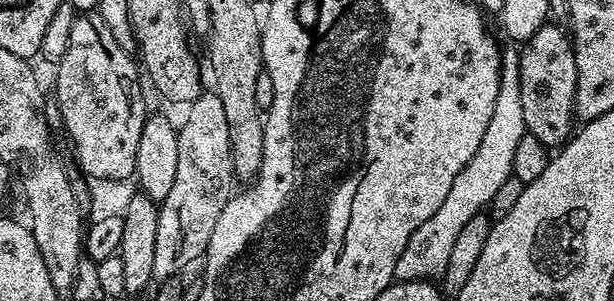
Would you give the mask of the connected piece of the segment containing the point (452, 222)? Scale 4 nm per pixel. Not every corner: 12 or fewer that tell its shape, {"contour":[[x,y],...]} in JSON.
{"contour":[[518,46],[471,163],[403,247],[397,281],[440,278],[464,225],[513,176],[525,134]]}

